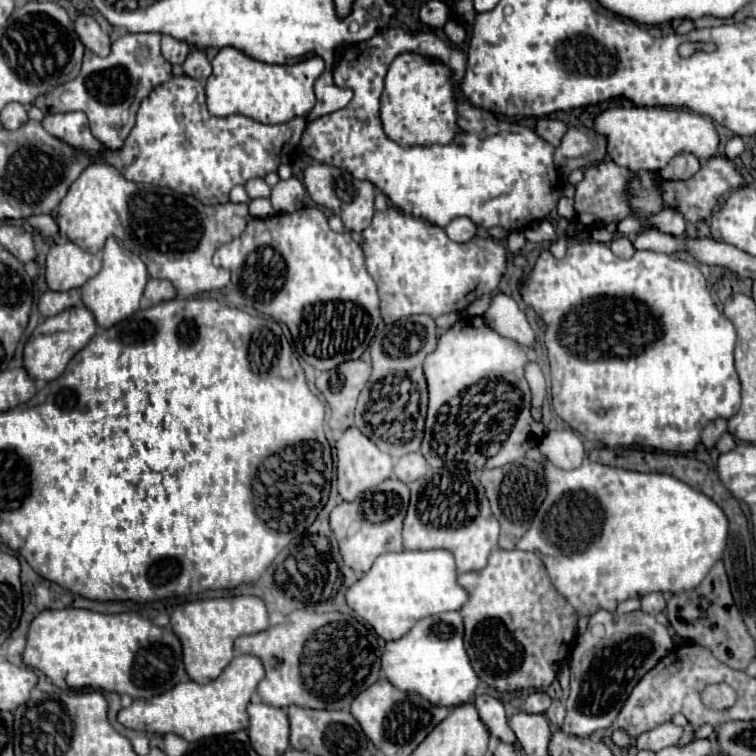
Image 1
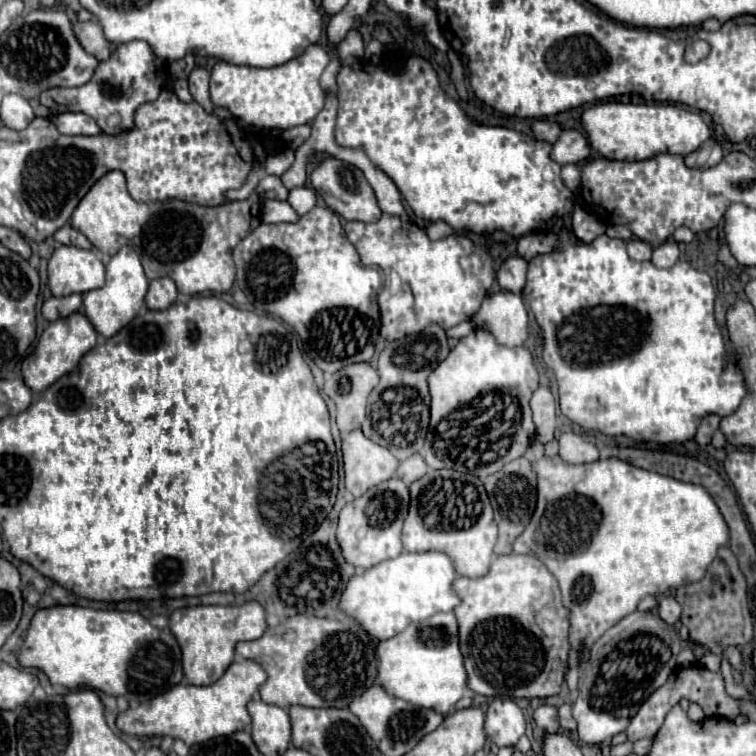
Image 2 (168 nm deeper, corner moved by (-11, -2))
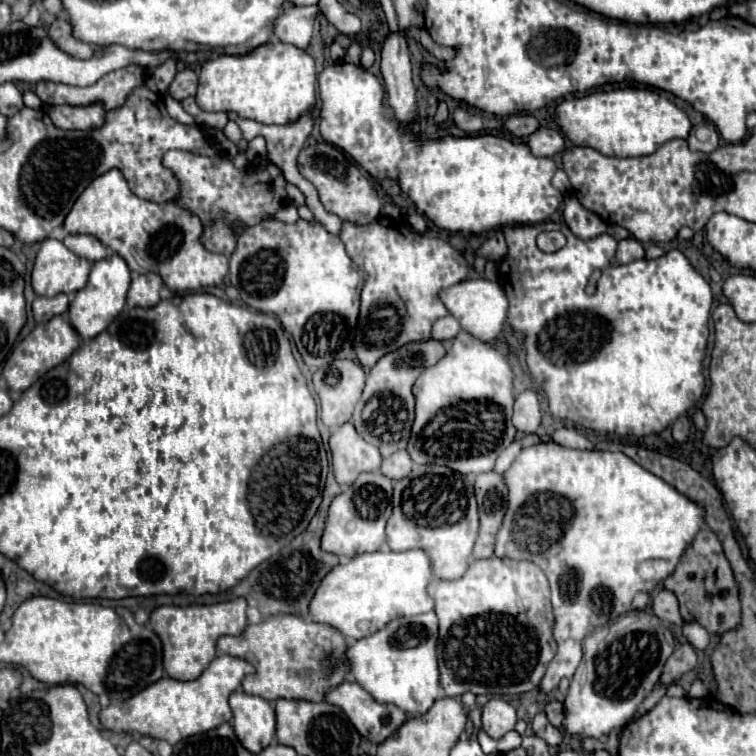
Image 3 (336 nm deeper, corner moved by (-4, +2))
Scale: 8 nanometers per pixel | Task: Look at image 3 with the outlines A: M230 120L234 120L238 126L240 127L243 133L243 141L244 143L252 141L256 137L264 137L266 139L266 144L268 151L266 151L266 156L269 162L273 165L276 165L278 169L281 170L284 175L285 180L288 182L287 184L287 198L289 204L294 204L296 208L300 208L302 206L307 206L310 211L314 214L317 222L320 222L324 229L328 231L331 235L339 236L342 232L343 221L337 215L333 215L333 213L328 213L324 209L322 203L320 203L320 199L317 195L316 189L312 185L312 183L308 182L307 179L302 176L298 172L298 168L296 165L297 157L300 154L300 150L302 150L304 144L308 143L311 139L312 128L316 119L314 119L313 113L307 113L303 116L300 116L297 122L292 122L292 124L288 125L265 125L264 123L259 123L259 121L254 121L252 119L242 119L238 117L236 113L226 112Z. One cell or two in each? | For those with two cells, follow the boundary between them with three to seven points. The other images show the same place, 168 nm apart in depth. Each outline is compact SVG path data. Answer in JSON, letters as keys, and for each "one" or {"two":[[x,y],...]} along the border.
{"A":{"two":[[288,184],[293,184],[303,194],[305,205]]}}

